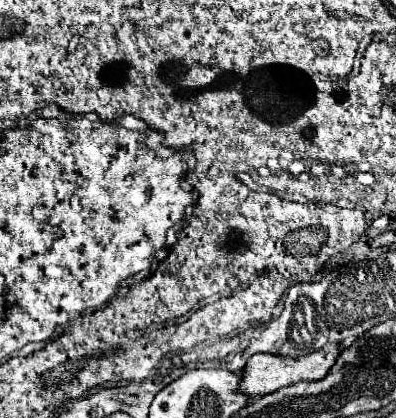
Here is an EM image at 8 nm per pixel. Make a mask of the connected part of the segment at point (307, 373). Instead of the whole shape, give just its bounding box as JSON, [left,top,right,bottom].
[240,343,340,397]

